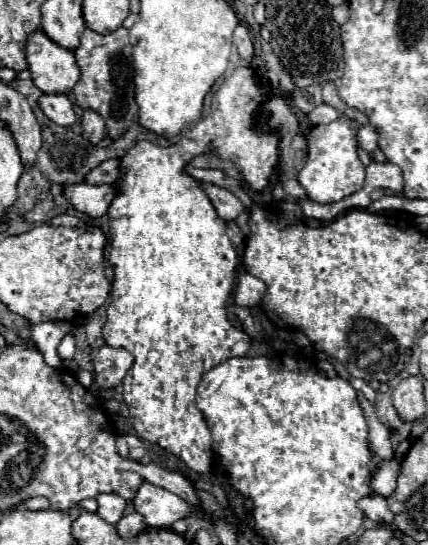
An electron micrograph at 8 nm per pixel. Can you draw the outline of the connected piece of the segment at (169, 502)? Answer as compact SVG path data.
M149 481L141 483L133 497L133 505L135 511L143 515L145 525L153 529L169 529L175 521L195 511L179 495L169 493L167 489L157 487Z

